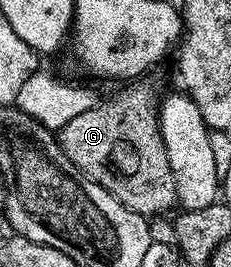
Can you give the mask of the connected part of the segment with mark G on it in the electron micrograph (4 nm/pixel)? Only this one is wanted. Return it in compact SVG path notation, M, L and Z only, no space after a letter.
M137 80L126 90L118 92L114 98L106 102L98 101L91 108L79 112L79 116L71 116L63 128L56 131L57 140L60 142L67 160L77 169L78 175L84 176L88 181L99 184L115 200L119 200L129 210L136 214L146 216L161 216L172 206L178 205L175 176L171 172L171 160L167 160L167 148L163 144L161 135L161 115L159 113L159 94L145 83Z

